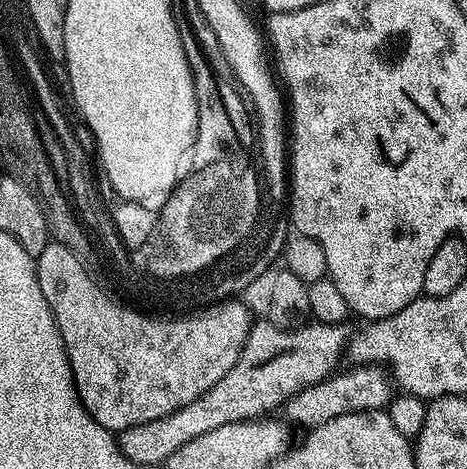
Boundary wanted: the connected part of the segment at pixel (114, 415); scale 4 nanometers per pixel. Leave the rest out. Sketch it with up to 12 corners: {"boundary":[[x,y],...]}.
{"boundary":[[50,246],[40,292],[105,430],[204,396],[246,346],[240,300],[190,322],[114,310]]}

